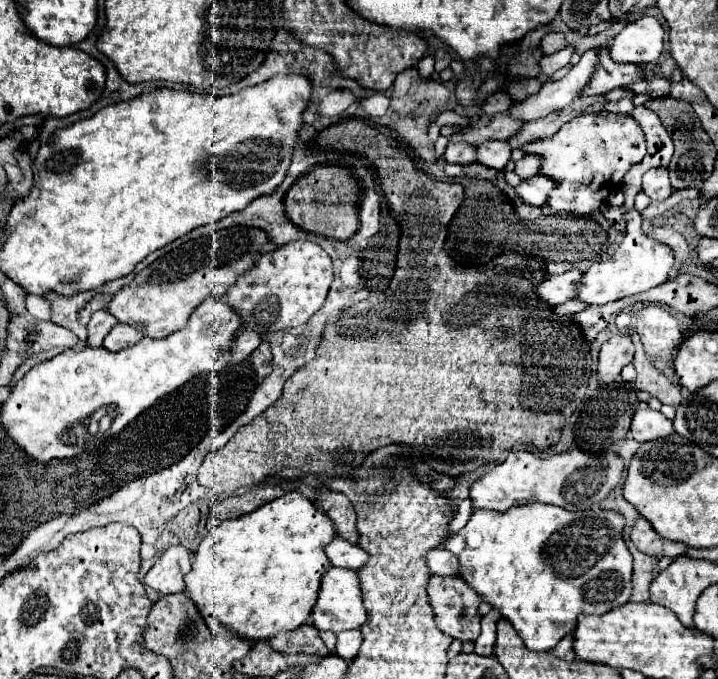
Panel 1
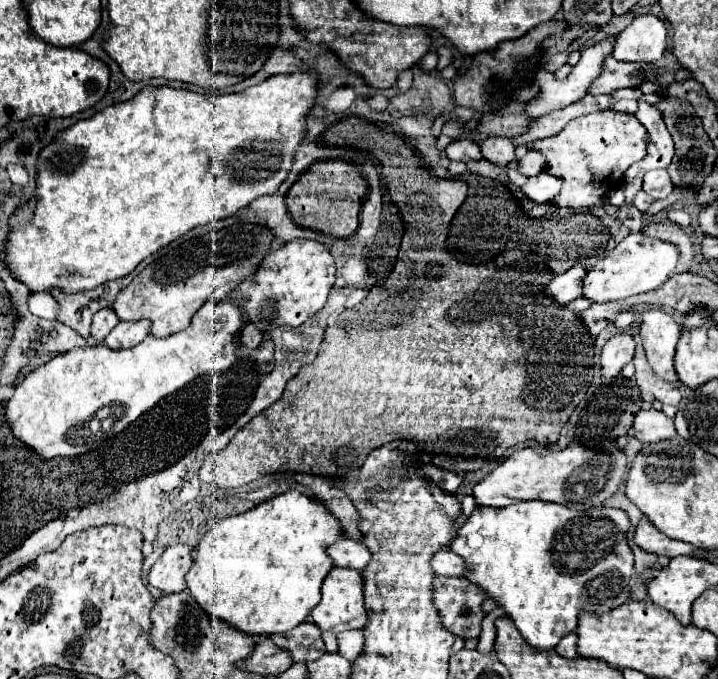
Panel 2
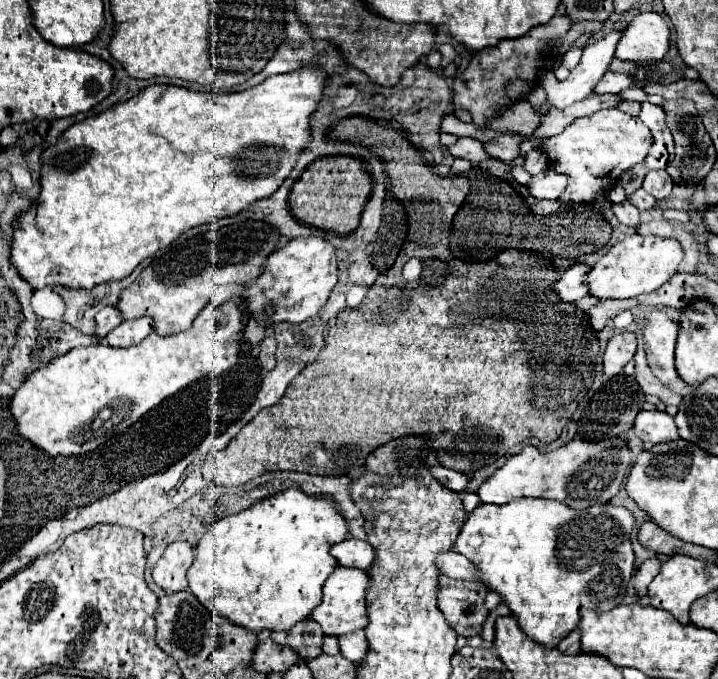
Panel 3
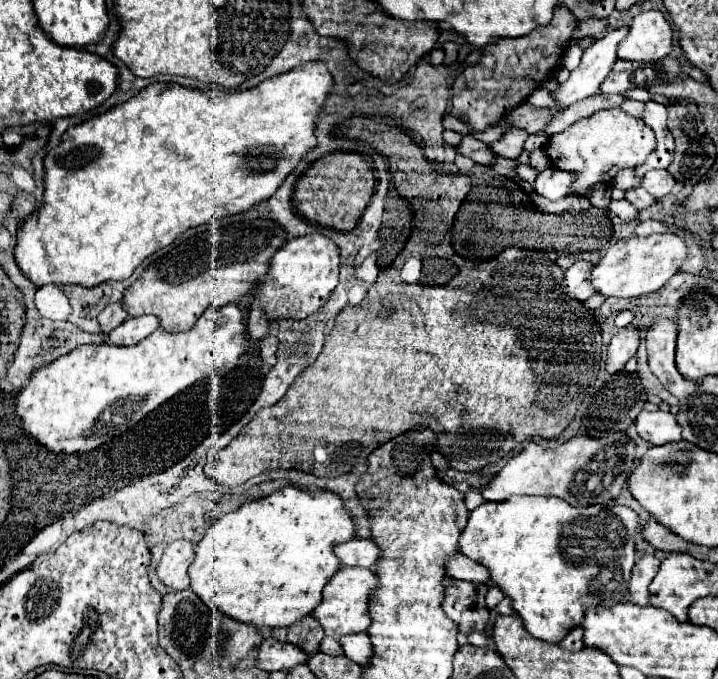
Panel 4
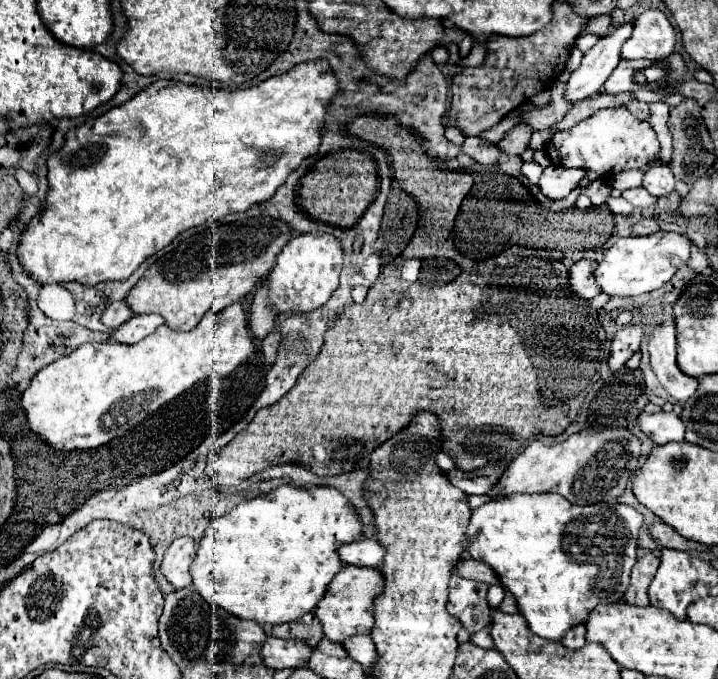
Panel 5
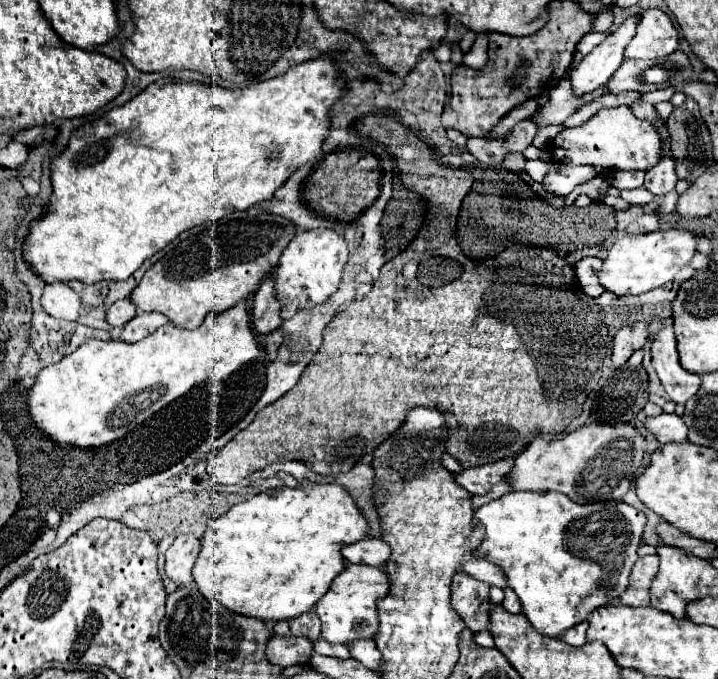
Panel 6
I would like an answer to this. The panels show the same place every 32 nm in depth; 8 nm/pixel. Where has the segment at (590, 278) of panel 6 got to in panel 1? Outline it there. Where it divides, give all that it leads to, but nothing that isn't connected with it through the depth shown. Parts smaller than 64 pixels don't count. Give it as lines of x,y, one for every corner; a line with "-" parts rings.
570,270
570,272
558,274
558,276
548,274
534,288
536,300
542,302
542,304
548,304
548,306
556,306
556,304
562,304
566,300
572,300
574,298
574,290
576,290
580,278
582,278
580,270

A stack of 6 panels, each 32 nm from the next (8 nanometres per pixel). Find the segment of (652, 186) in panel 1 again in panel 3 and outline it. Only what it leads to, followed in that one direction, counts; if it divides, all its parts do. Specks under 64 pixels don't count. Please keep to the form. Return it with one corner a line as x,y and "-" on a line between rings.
650,170
644,176
642,188
654,198
668,198
672,188
674,188
674,182
672,182
672,178
668,176
666,170

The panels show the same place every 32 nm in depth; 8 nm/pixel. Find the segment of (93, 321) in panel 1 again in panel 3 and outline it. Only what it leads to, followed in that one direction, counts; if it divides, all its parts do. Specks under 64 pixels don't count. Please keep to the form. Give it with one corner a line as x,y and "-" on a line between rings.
108,306
108,308
102,308
96,316
96,328
94,328
94,336
98,338
104,338
110,330
114,330
120,322
122,322
122,316
118,314
118,310
114,310
114,306

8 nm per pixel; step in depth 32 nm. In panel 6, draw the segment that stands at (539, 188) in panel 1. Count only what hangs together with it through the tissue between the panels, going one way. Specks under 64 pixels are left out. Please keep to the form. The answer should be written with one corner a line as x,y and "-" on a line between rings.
558,164
546,172
542,178
542,186
546,192
554,196
568,196
578,184
592,180
594,170
590,166
564,166

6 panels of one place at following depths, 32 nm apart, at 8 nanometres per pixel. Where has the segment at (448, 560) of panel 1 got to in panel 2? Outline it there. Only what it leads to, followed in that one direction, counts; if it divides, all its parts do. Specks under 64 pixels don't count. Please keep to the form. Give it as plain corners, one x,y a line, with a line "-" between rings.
438,550
436,554
432,554
432,570
438,576
458,576
462,578
462,560
458,560
456,554
452,554
450,550

